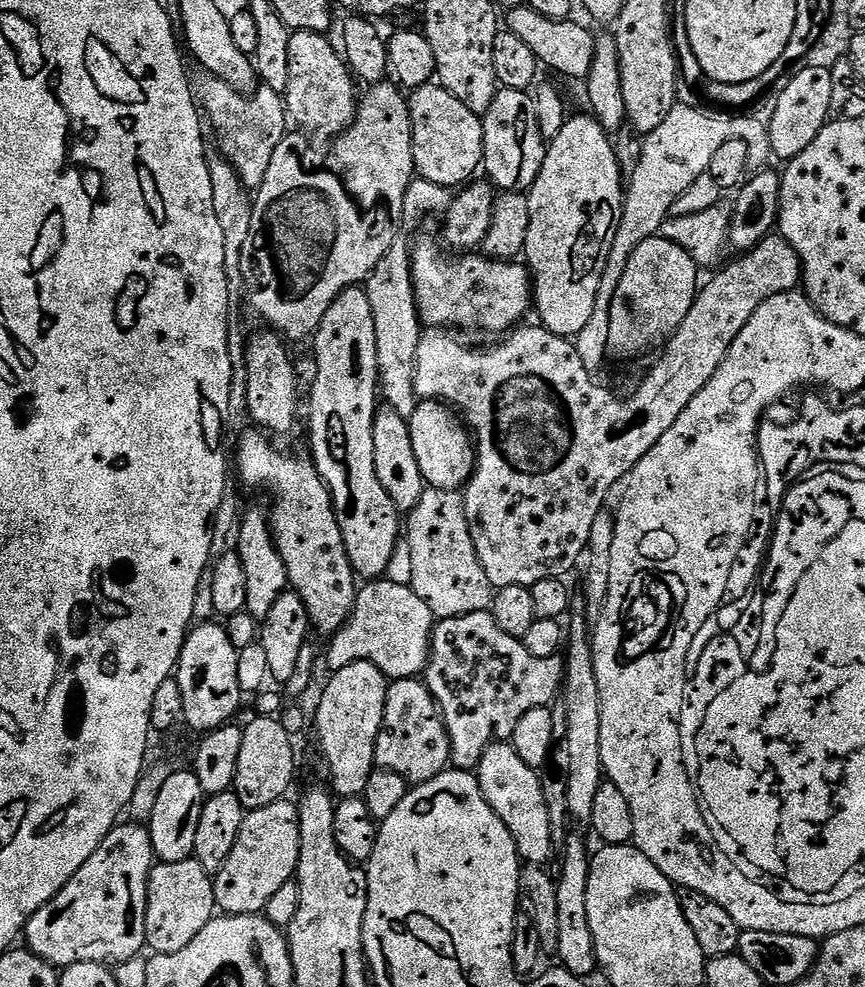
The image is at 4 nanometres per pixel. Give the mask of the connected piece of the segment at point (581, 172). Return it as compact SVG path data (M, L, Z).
M591 114L569 115L552 140L547 141L542 170L526 195L530 202L530 230L526 232L523 259L534 285L534 308L540 311L539 323L548 331L574 338L594 314L594 298L598 298L598 282L606 270L611 238L624 216L626 180L620 173L613 148L613 137Z

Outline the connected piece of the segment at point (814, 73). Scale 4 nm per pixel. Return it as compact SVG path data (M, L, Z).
M806 66L794 78L794 82L790 82L790 86L786 86L786 90L782 90L782 94L771 105L772 120L767 121L768 133L770 134L770 142L772 143L773 157L781 156L784 162L793 160L798 154L802 154L802 150L806 150L806 146L810 146L810 142L814 142L814 138L818 138L818 134L829 123L830 117L830 78L831 71L825 68L812 68Z

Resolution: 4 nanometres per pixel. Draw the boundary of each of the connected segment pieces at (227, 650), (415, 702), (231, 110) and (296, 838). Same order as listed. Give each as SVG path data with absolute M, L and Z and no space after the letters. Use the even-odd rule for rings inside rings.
M200 622L189 631L180 651L180 663L176 665L174 678L178 686L182 686L182 706L184 707L185 725L189 724L199 734L213 732L225 724L235 721L236 711L240 708L242 693L238 686L238 650L234 642L230 642L227 627L220 622Z
M420 678L391 681L386 694L382 730L376 743L376 768L390 770L415 786L442 774L451 759L452 743L428 685Z
M208 78L205 81L198 88L203 115L210 128L212 123L220 139L220 152L224 159L232 164L244 186L255 190L259 188L262 178L266 178L266 170L270 170L270 158L274 158L278 142L282 142L286 135L285 97L263 86L257 87L251 94L245 94L239 88L231 88L224 80Z
M285 798L245 815L230 858L226 858L222 870L214 876L216 907L221 913L229 916L263 913L271 896L295 877L300 849L300 809L290 801Z

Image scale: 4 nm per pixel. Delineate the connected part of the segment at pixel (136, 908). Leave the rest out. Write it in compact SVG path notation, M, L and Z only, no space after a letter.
M140 822L117 824L112 833L102 842L102 846L98 846L98 850L86 860L85 865L74 874L70 882L28 920L24 931L24 942L28 950L57 968L82 962L115 966L137 959L142 954L141 950L144 950L147 945L146 902L149 874L155 862L152 839L147 827Z

